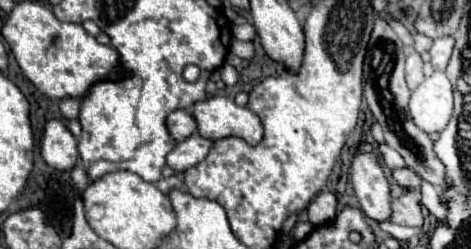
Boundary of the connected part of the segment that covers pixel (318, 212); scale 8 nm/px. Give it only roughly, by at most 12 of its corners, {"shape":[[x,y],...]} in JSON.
{"shape":[[332,192],[318,194],[308,206],[314,226],[336,218],[338,200]]}

